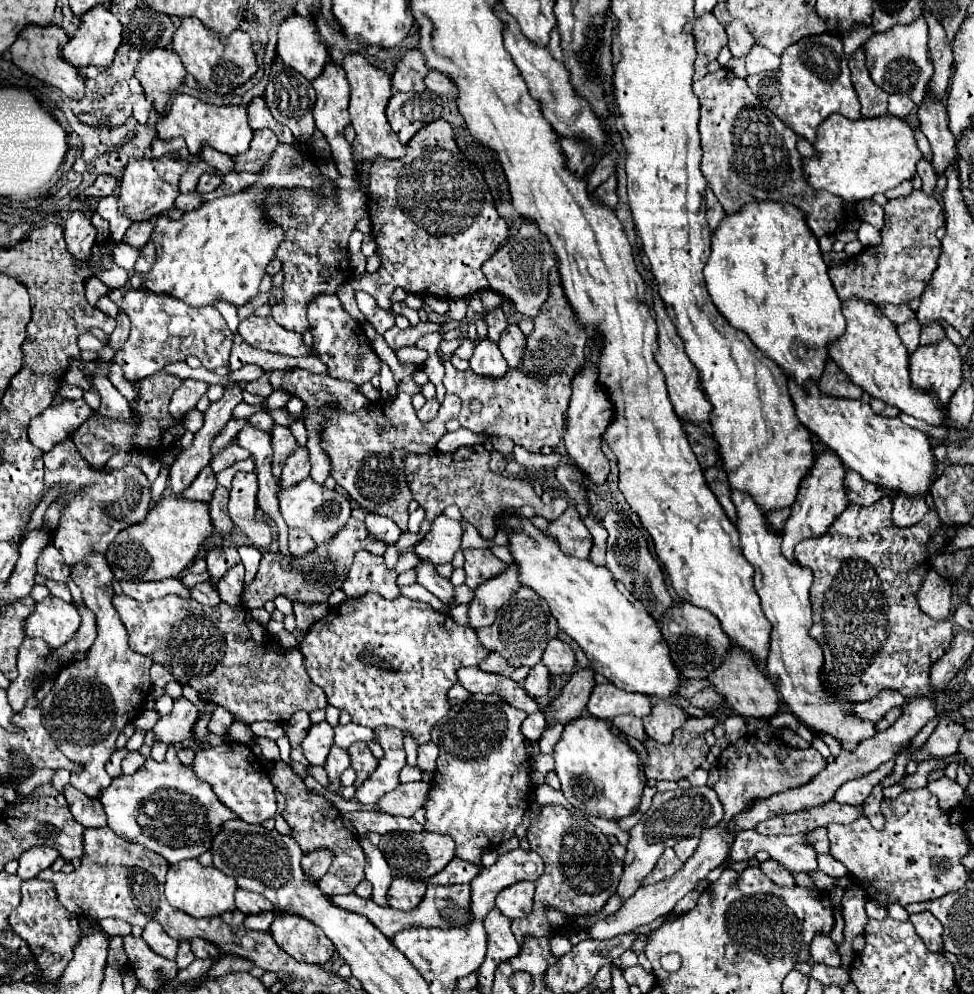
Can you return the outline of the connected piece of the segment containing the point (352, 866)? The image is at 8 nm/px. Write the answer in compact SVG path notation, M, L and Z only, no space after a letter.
M284 762L274 764L274 768L270 772L270 780L286 798L286 810L282 812L282 816L288 822L288 826L294 830L292 838L300 844L304 854L314 850L314 848L322 848L322 846L328 846L336 854L330 870L318 882L320 888L330 896L354 892L356 884L364 878L364 852L358 844L358 838L350 830L344 828L338 808L330 800L326 800L324 796L310 792L304 786L302 778L296 778L296 774L292 774L292 768Z

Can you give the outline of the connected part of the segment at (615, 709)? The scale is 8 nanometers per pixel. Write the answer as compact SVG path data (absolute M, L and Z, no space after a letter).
M598 684L592 690L590 702L586 706L588 714L602 720L612 720L620 714L632 714L638 718L644 718L650 714L652 700L644 694L632 694L624 692L612 684Z

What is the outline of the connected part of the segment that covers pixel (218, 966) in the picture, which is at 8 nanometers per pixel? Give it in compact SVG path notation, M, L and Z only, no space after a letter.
M226 956L226 958L220 958L214 962L214 966L208 970L206 976L214 978L214 976L224 976L224 974L230 974L230 972L250 972L254 966L252 962L248 962L246 958L240 958L240 956Z

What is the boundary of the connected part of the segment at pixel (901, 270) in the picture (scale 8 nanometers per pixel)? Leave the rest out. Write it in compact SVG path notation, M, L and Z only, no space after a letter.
M914 190L906 198L888 200L884 212L886 224L882 230L882 244L864 248L860 254L828 270L842 302L858 298L874 304L908 304L910 300L920 298L932 280L936 262L940 258L940 240L936 238L936 230L944 226L944 210L940 202L926 196L922 190Z

